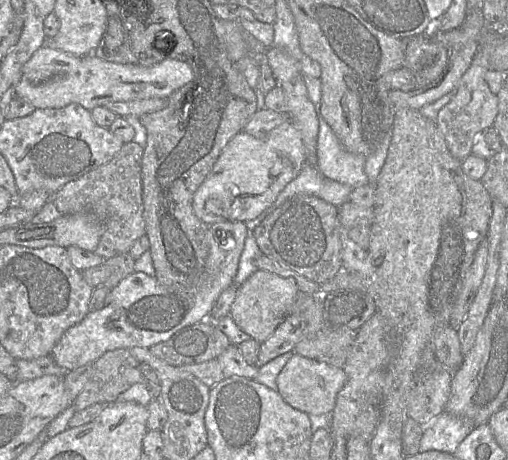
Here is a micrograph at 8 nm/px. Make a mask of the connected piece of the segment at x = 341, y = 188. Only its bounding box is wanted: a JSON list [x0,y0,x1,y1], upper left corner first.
[244,162,354,230]

